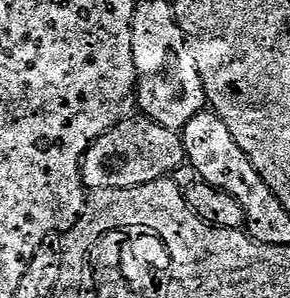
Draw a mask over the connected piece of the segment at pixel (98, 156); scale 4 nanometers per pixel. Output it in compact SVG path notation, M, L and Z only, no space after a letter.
M125 117L117 128L105 132L86 151L82 160L82 183L90 188L135 188L167 177L185 163L181 135L175 130L151 124L145 117Z

